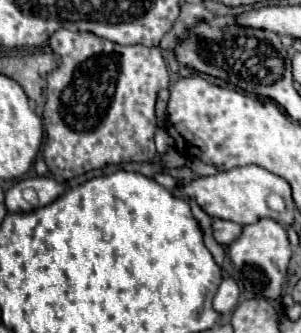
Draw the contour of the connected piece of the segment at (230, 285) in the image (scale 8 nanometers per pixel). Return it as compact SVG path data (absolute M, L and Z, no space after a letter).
M224 276L220 288L218 288L216 296L214 296L214 310L218 310L220 314L230 312L232 308L236 308L238 296L240 296L238 284L230 276Z

